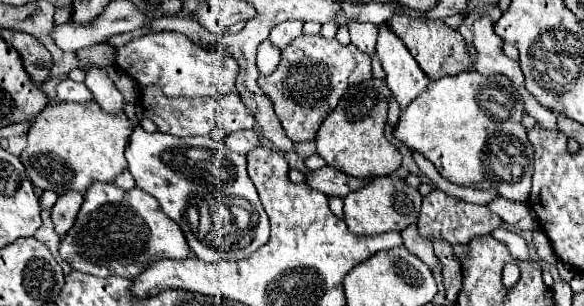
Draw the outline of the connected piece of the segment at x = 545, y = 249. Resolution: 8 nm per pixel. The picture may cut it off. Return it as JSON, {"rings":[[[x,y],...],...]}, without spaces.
{"rings":[[[534,230],[533,242],[537,249],[539,259],[543,259],[543,261],[549,263],[549,265],[557,265],[557,263],[559,263],[557,257],[555,257],[552,245],[544,232],[541,230]]]}

